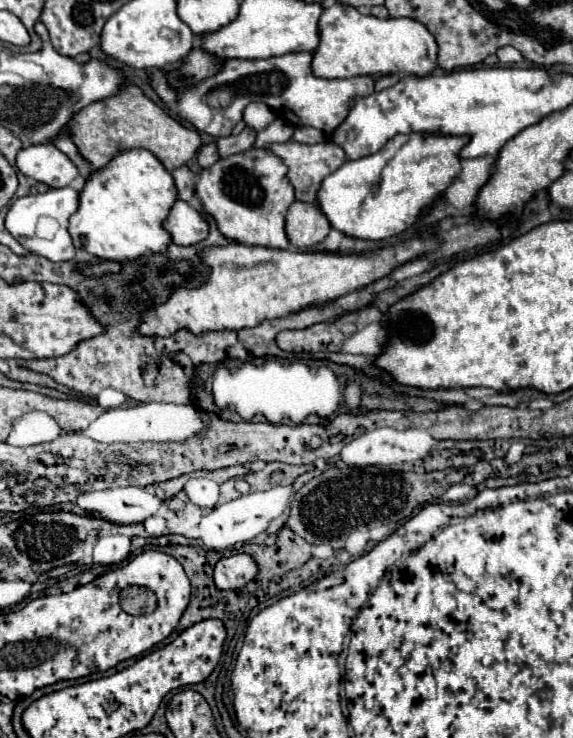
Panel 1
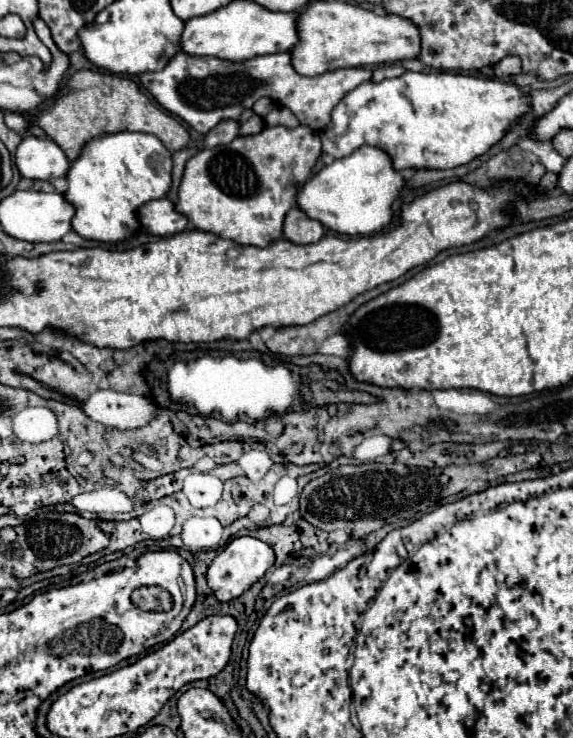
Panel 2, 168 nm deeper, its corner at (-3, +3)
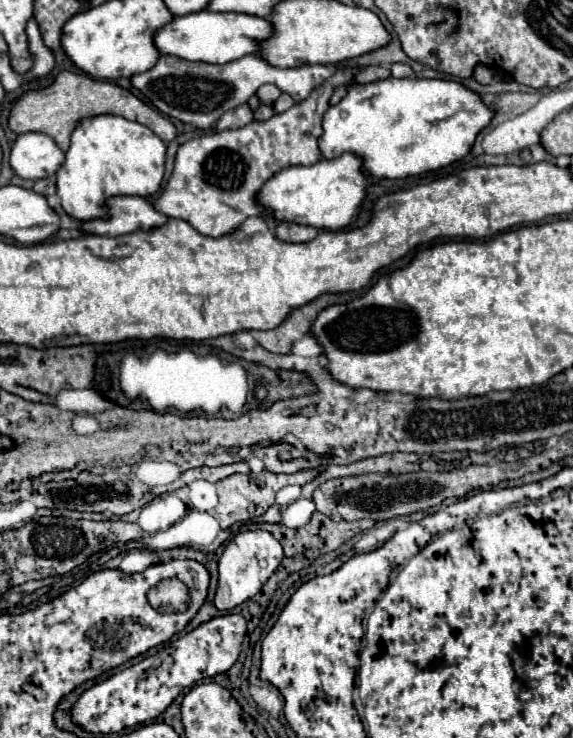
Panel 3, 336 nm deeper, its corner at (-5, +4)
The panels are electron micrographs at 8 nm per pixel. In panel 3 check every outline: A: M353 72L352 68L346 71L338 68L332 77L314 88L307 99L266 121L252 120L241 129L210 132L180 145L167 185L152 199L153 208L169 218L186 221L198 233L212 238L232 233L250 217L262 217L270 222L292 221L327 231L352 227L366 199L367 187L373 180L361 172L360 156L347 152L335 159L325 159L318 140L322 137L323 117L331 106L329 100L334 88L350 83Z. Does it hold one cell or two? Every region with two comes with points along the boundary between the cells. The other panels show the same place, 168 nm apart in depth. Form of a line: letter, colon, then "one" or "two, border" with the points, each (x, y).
A: two, border (322, 158), (308, 165), (286, 166), (260, 189), (258, 198), (272, 210), (275, 220)

